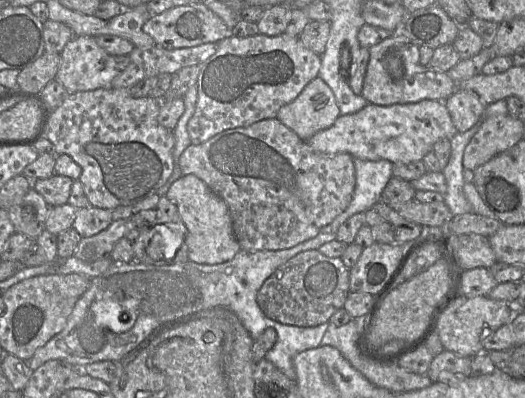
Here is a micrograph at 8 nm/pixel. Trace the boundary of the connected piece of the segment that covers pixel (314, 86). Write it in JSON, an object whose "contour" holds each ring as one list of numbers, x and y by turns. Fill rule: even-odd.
{"contour":[[318,76,311,80,290,103,282,106,277,119,307,141,317,132,329,128,341,115,331,88]]}

